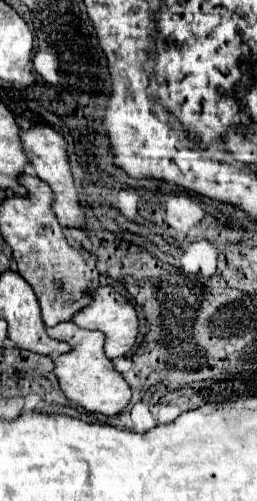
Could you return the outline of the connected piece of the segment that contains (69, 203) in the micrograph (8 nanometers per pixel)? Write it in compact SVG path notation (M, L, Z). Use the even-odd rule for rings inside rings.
M35 123L29 129L21 129L21 145L35 169L35 175L43 183L47 183L53 191L53 211L55 211L55 217L59 219L59 223L63 227L67 227L67 225L81 227L85 223L85 207L81 207L77 201L77 189L75 189L73 177L71 177L71 167L69 167L69 159L67 159L67 143L65 143L63 135L53 131L49 125Z

